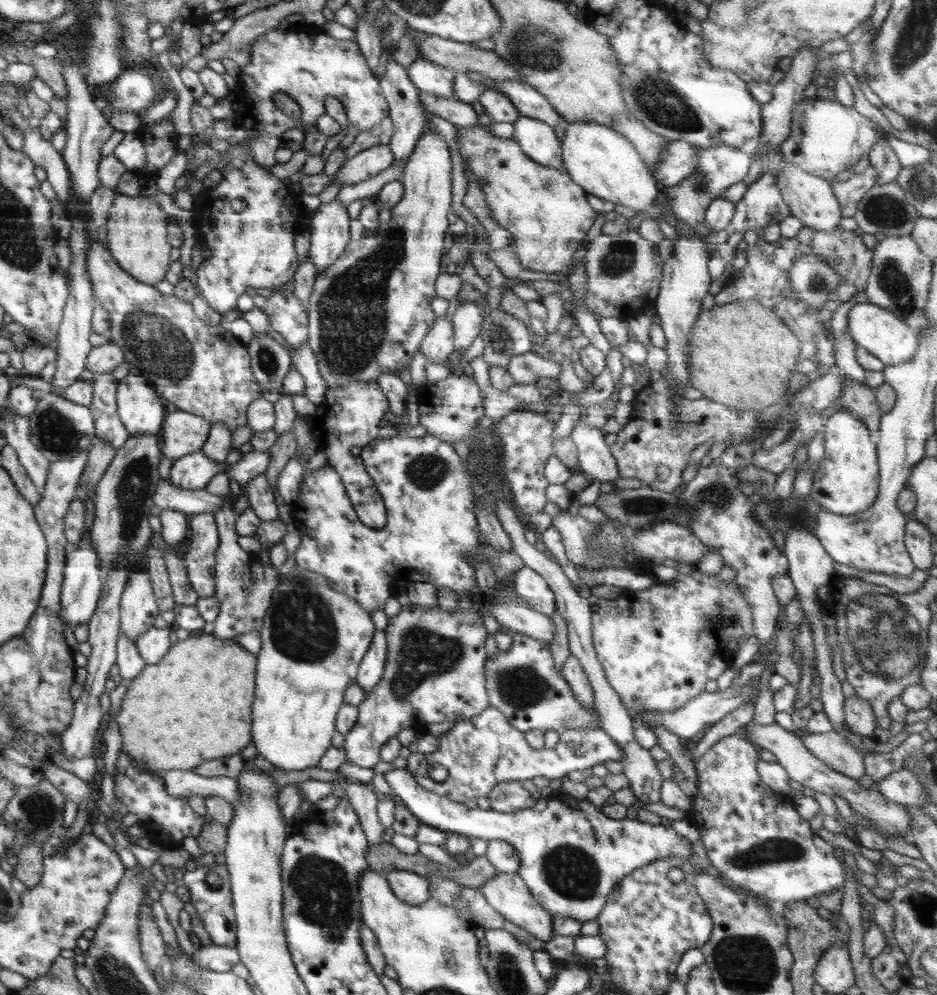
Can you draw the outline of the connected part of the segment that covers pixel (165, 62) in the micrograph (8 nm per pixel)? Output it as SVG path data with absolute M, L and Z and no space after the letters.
M178 43L176 46L172 46L172 48L168 48L157 55L157 60L160 61L161 65L167 71L167 75L170 78L174 89L176 89L179 93L176 107L169 115L172 120L174 130L177 135L190 135L195 137L197 133L195 132L190 120L190 108L196 99L192 96L192 94L190 94L190 90L184 86L184 83L180 78L179 71L176 70L175 66L173 66L170 60L168 60L170 52L179 51L179 49L180 44Z

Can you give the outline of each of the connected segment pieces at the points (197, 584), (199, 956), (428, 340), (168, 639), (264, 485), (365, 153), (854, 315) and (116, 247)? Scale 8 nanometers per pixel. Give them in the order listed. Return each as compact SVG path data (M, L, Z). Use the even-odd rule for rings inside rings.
M201 512L189 516L189 534L183 560L188 580L199 598L216 592L214 566L216 550L220 544L214 513Z
M216 943L192 949L192 961L197 966L201 966L203 970L214 970L215 972L229 972L241 962L236 947Z
M448 316L437 317L424 337L419 350L428 363L444 363L453 354L454 328Z
M170 624L163 628L156 628L152 625L136 640L136 648L141 653L146 665L160 662L162 657L169 652L173 638L170 633L172 629L174 626Z
M264 473L252 477L244 489L249 496L250 507L260 520L274 521L279 518L276 496Z
M376 145L359 152L346 160L340 170L330 177L330 184L352 185L386 170L394 162L394 153L389 145Z
M870 301L858 303L848 312L847 329L856 345L878 358L885 366L909 362L918 349L918 335L886 308Z
M142 195L115 196L107 219L107 242L111 256L120 268L139 282L154 285L165 279L170 267L172 246L167 240L167 229L172 219L161 206L146 200Z

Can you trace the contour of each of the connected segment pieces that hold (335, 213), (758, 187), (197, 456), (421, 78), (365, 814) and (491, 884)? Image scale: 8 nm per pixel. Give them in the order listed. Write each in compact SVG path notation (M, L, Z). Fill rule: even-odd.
M338 199L321 204L310 217L311 238L309 257L317 274L327 268L346 249L350 240L350 216L347 206Z
M764 174L748 187L746 194L735 204L735 214L729 223L731 231L748 231L780 225L791 211L776 186L776 176Z
M202 449L173 461L168 481L186 489L202 489L220 472L226 470L227 463L220 463L204 455Z
M422 57L410 63L406 69L410 80L418 90L438 96L454 97L452 85L458 73L456 70L422 59Z
M347 779L348 785L344 787L346 791L346 796L348 796L348 801L352 805L354 812L358 815L360 820L360 825L365 831L367 842L369 846L380 846L384 844L381 840L382 833L385 832L384 828L380 825L378 815L377 815L377 802L381 799L374 789L368 789L361 781L354 781L352 779Z
M499 872L497 876L490 878L488 882L484 882L478 889L486 897L486 902L506 920L513 922L516 926L520 926L522 930L526 930L527 933L546 943L554 938L555 934L552 926L553 914L544 909L542 905L538 905L538 901L532 897L530 889L526 887L526 883L524 883L518 873Z

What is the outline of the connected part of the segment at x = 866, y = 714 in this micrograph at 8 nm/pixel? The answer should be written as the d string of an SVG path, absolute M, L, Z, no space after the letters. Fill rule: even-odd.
M855 695L846 698L843 703L844 722L853 733L872 737L875 733L877 721L871 705Z

